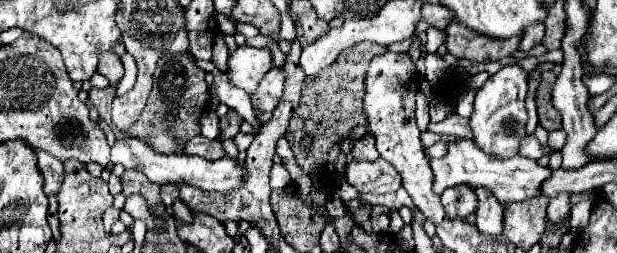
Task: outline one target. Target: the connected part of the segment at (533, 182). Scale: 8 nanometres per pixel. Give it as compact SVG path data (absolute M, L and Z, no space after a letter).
M457 139L455 143L449 143L449 153L443 159L431 159L431 169L435 175L433 191L437 195L441 195L445 189L461 185L461 183L469 183L473 187L483 185L499 199L501 205L537 197L541 191L541 183L545 179L549 179L549 175L551 175L549 167L541 167L537 161L525 159L519 155L515 155L513 159L489 159L489 155L485 155L469 139Z

